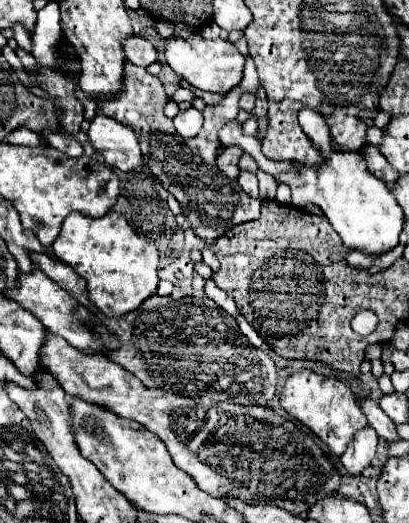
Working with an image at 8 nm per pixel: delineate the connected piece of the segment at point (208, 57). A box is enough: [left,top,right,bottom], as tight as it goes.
[164,34,244,94]

